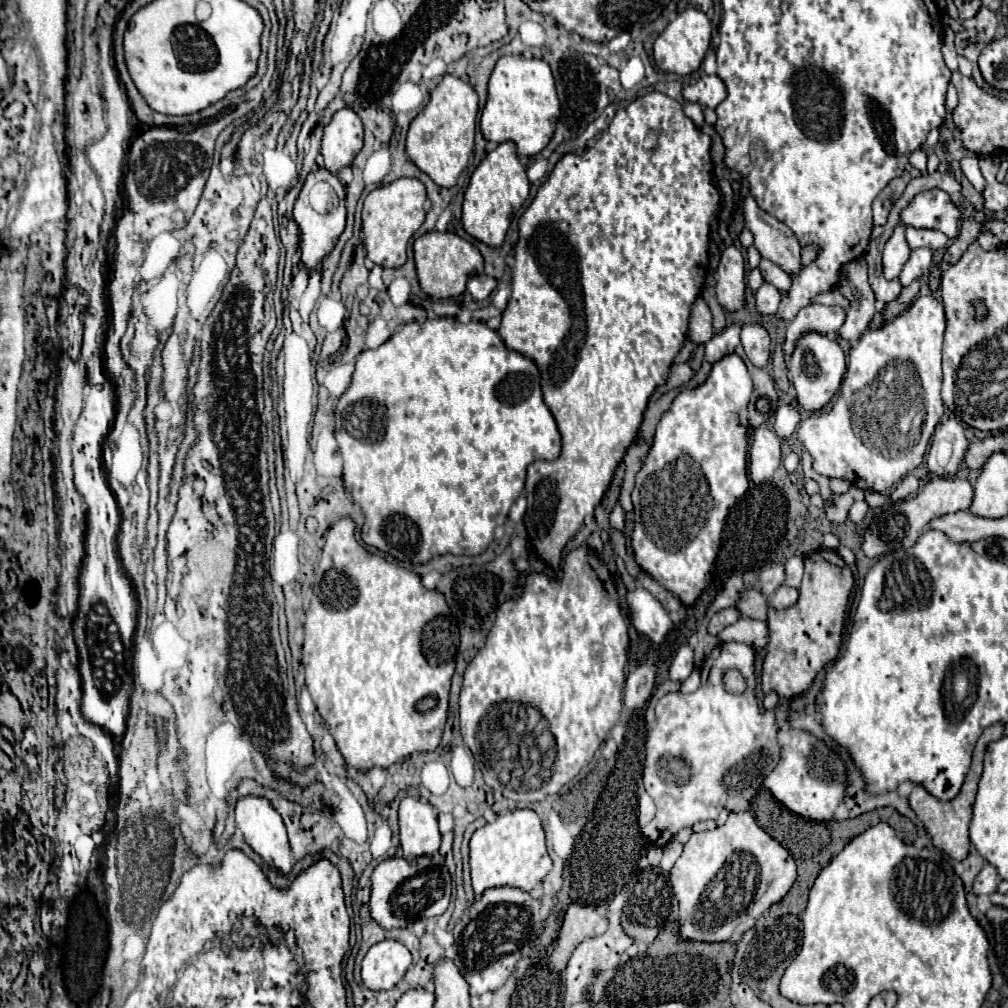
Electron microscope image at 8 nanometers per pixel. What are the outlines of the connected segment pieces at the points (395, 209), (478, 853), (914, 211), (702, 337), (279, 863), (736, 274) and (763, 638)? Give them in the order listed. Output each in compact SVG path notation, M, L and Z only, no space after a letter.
M406 178L394 180L386 186L372 190L362 208L362 234L364 234L364 248L366 258L382 268L398 268L406 262L406 246L412 234L424 222L424 202L426 202L426 188L420 180Z
M514 810L498 816L496 822L478 828L470 839L470 875L476 898L494 886L516 886L530 892L552 870L552 860L546 852L544 830L534 810Z
M934 188L916 194L910 204L900 212L900 220L906 226L940 230L948 238L954 238L958 236L960 228L960 208L950 200L944 190Z
M696 298L696 302L692 304L692 312L690 312L690 328L688 328L688 338L694 344L704 344L712 338L714 330L712 330L712 312L708 308L708 304L702 298Z
M256 796L240 798L236 804L236 828L242 832L246 844L268 864L268 868L276 868L284 876L290 874L292 856L290 856L286 826L280 814L274 810L274 806L266 798L256 798Z
M736 246L722 252L716 270L716 296L722 308L736 312L744 306L744 256Z
M738 618L718 634L718 642L744 642L754 648L764 648L768 642L768 626L760 620Z

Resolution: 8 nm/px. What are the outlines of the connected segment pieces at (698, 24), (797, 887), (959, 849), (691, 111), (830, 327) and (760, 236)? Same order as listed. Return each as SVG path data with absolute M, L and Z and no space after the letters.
M690 6L682 14L678 14L664 28L664 32L656 38L656 42L654 42L654 62L664 72L674 72L674 74L686 76L686 74L700 68L700 64L704 60L704 54L706 54L706 50L710 46L710 38L712 38L710 20L706 18L704 12Z
M760 788L752 800L752 808L754 810L754 816L758 820L758 824L770 834L774 836L774 840L778 840L796 860L796 866L798 866L798 880L794 882L794 886L790 888L790 892L778 902L772 906L772 914L774 916L784 916L784 914L802 914L804 908L806 908L806 902L808 902L808 892L816 880L816 876L820 874L820 870L858 834L862 834L866 828L878 824L878 822L886 822L890 824L892 828L898 830L898 836L906 842L906 844L912 844L916 840L916 828L914 824L898 814L896 810L892 808L880 808L880 810L874 810L874 812L866 812L862 814L860 818L854 818L854 820L846 820L846 822L814 822L814 820L806 820L794 812L790 812L786 806L778 804L778 800L774 800L774 796L770 792L766 792L766 788Z
M994 724L990 728L986 728L982 732L982 736L978 738L978 744L974 748L974 754L972 754L972 766L970 766L970 772L962 784L962 790L956 798L948 800L948 802L940 802L936 800L934 796L930 796L922 786L914 786L912 794L910 794L910 808L916 812L916 816L920 818L920 822L924 824L926 832L930 834L932 838L932 844L940 850L944 850L950 858L954 860L964 860L968 856L968 850L970 850L970 838L968 838L968 826L970 826L970 820L972 820L972 804L974 804L974 796L976 796L976 788L978 788L978 780L980 780L980 774L982 774L982 758L984 758L984 752L986 752L986 746L994 740L998 740L1000 736L1004 734L1004 724Z
M686 102L686 104L684 104L684 112L686 112L686 116L694 122L696 128L702 128L702 124L704 124L704 116L702 116L702 108L700 108L698 104L694 104L694 102Z
M810 304L802 308L786 330L786 340L784 340L786 358L790 358L790 352L794 352L794 344L798 342L798 336L804 336L806 332L818 332L822 336L836 334L844 324L844 320L846 320L846 308L840 306Z
M752 196L744 198L744 224L754 236L754 246L762 258L778 264L784 272L800 270L800 244L786 224L760 210Z

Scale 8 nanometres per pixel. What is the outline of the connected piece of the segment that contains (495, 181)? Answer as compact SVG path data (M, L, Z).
M512 142L498 144L496 150L488 152L480 166L470 176L470 184L464 192L462 202L462 224L464 230L476 240L500 248L506 236L506 230L512 222L512 216L522 208L530 194L530 182L526 178L526 168L518 162L516 146Z

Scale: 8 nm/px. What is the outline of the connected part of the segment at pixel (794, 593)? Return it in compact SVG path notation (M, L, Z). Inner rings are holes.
M782 584L782 586L778 588L778 592L772 594L770 606L776 608L776 610L782 610L782 608L792 606L796 600L798 600L798 590L796 590L796 588L790 588L790 586L786 586L786 584Z

